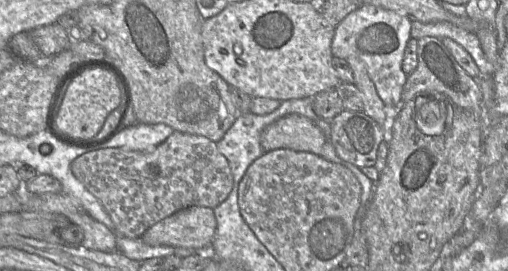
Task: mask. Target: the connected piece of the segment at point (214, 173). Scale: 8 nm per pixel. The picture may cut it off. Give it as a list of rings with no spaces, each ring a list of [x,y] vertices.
[[[174,131],[154,151],[138,152],[120,148],[101,148],[88,151],[71,163],[76,179],[102,204],[116,232],[130,239],[141,238],[148,228],[162,219],[191,206],[214,209],[229,196],[233,176],[227,159],[210,139]]]

